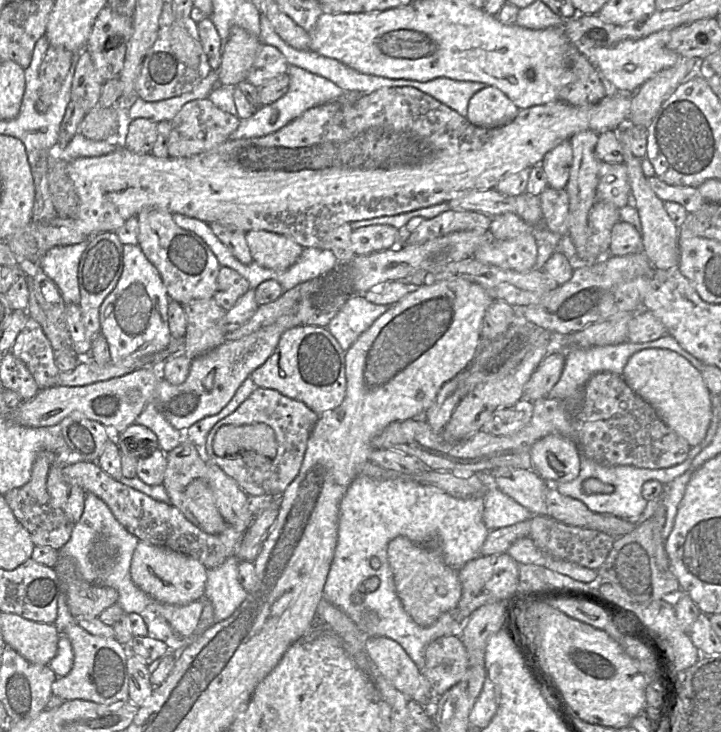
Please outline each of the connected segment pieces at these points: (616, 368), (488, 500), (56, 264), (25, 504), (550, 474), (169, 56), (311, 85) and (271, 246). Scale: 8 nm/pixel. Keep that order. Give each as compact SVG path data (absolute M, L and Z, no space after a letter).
M665 334L657 340L645 343L631 343L624 341L614 345L593 346L589 348L572 348L565 352L565 364L559 380L550 390L547 397L560 400L566 404L571 413L575 413L580 407L583 389L588 380L599 372L613 372L622 375L629 358L643 349L660 348L676 352L687 359L699 372L704 371L705 364L685 351L677 340L669 334Z
M490 486L484 494L483 521L489 531L508 527L526 521L531 513L500 491L496 486Z
M89 240L75 245L51 248L37 262L43 272L57 285L66 305L80 303L78 268Z
M39 451L32 466L30 480L25 485L5 493L4 499L16 520L29 532L35 546L50 546L59 550L69 540L75 523L62 509L52 504L47 492L47 478L53 463L54 454L52 452Z
M549 434L531 447L532 469L548 484L570 482L580 473L581 452L576 442Z
M167 1L160 16L160 27L155 43L146 53L141 63L140 71L135 82L135 95L145 101L154 102L180 96L196 88L210 73L208 57L202 52L200 63L193 69L177 59L171 48L170 26L175 22L175 16L170 3Z
M290 65L286 75L290 79L286 94L270 105L260 106L250 118L242 119L229 140L266 136L286 126L305 111L331 101L341 100L345 94L344 90L333 82L297 66Z
M265 230L249 231L245 240L253 261L276 271L292 266L304 249L289 237Z

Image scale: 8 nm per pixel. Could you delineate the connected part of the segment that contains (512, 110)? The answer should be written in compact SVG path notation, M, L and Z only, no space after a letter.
M487 86L470 99L467 119L481 128L497 128L511 122L519 108L501 90Z

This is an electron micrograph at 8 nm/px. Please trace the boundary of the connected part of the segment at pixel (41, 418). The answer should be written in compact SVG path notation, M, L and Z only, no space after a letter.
M296 305L291 312L282 315L273 324L265 326L239 340L224 342L215 349L194 358L186 380L180 385L172 385L166 381L161 375L161 367L144 367L120 377L85 386L53 386L42 389L29 401L22 402L17 407L10 407L6 413L6 421L25 427L48 427L56 426L71 413L78 412L86 418L107 427L111 435L116 436L130 425L135 424L137 417L144 408L148 404L153 404L174 428L185 432L194 423L219 413L233 398L243 382L250 377L251 373L270 357L277 347L281 335L289 329L303 325L300 320L300 314L298 314L299 309L300 307Z

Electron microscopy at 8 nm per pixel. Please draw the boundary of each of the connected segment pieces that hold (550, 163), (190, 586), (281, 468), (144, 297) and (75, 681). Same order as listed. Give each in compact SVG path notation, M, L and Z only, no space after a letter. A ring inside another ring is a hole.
M565 140L550 150L540 164L545 171L548 186L554 189L565 189L572 163L573 149L570 140Z
M139 541L132 555L130 574L135 585L167 604L186 605L204 599L208 569L198 560L164 546Z
M257 388L233 413L212 427L203 451L208 461L234 479L249 496L280 496L299 473L308 439L318 417L318 414L301 401L291 399L272 389ZM254 423L263 423L273 429L277 442L277 454L274 458L262 459L249 451L226 457L215 454L213 439L222 427Z
M123 245L123 271L115 288L99 308L100 333L107 341L111 362L146 357L162 351L170 344L172 336L168 324L169 302L170 298L158 270L145 257L140 247Z
M76 622L68 625L63 635L68 637L72 645L73 666L67 675L57 677L52 683L53 695L63 700L82 699L104 705L129 700L128 649L116 637L93 635Z

